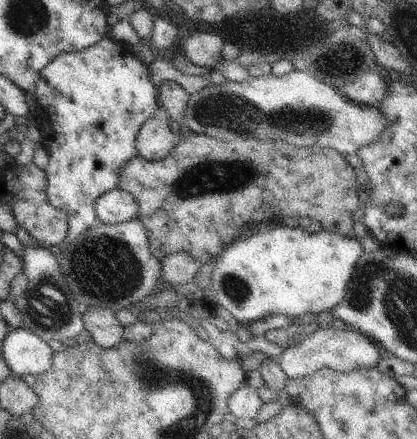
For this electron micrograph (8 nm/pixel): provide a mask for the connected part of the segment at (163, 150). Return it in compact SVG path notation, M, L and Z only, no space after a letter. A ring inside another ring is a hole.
M158 114L147 120L138 132L135 143L137 155L149 162L163 160L169 156L177 141L168 122Z

